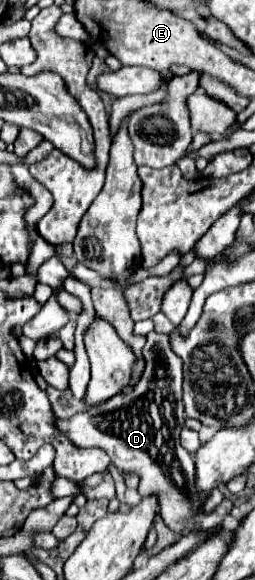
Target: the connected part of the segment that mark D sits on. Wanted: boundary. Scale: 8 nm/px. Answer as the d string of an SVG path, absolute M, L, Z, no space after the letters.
M151 331L147 335L147 343L143 347L145 357L145 371L141 381L135 385L135 389L129 395L115 395L105 403L99 403L83 413L73 415L71 419L55 419L57 431L65 433L73 445L83 447L99 447L103 449L111 465L117 467L121 473L135 471L141 477L141 483L137 487L139 495L157 495L159 499L159 513L165 521L165 525L181 533L183 529L195 531L209 531L223 523L225 515L233 509L233 503L229 499L223 499L211 513L203 513L197 507L191 507L195 513L193 523L183 523L179 517L179 487L191 487L185 479L185 463L193 463L193 457L181 447L179 433L185 425L185 413L183 413L183 399L181 399L181 359L173 353L169 335Z

